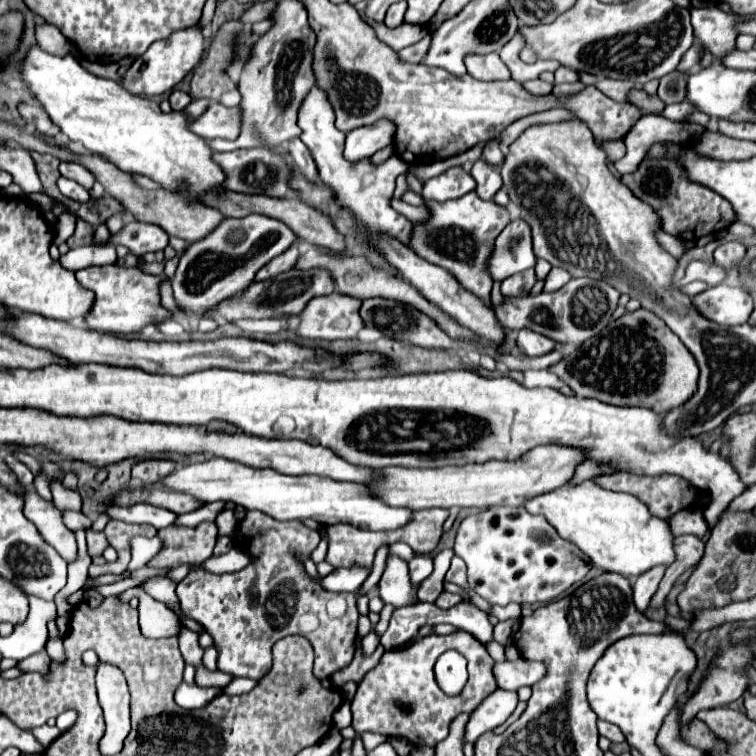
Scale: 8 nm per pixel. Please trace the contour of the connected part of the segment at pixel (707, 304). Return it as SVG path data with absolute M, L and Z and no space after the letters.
M718 284L700 292L694 296L694 306L708 320L728 326L746 324L754 310L752 296L744 288L728 284Z

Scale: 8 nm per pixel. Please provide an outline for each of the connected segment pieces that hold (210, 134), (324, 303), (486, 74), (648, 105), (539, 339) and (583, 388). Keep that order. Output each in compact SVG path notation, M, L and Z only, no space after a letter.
M212 102L208 110L190 124L190 130L206 140L212 138L236 140L236 136L240 134L240 126L242 126L242 112L238 106L228 108L220 102Z
M340 292L312 298L312 302L308 302L300 314L302 322L296 332L310 340L356 338L364 328L364 322L360 320L360 304L362 300Z
M486 54L486 56L468 56L464 60L466 70L470 76L482 81L506 81L511 79L508 68L500 60L498 54Z
M636 88L628 92L628 102L636 104L636 108L644 108L644 114L662 114L666 106L656 94L646 94L644 90L636 90Z
M520 330L516 344L526 356L544 356L556 348L554 340L550 340L548 336L536 334L532 330Z
M644 308L624 314L610 328L600 332L600 336L586 340L580 348L576 348L572 354L562 358L558 364L550 366L548 370L560 376L560 380L566 382L576 396L596 398L612 406L642 406L660 414L668 412L674 406L684 404L696 392L696 380L698 380L698 366L690 350L664 324L664 320L660 320L654 312Z

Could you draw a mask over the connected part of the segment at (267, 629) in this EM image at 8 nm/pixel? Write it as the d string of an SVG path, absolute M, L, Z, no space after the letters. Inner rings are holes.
M246 512L244 520L238 522L234 544L250 556L250 564L240 572L220 576L202 568L202 562L210 558L210 552L202 552L202 524L172 524L158 530L158 538L162 540L162 548L148 566L192 566L188 576L176 586L176 596L180 600L182 614L202 624L202 628L214 638L220 652L218 668L222 672L234 678L264 678L272 670L272 646L290 634L300 634L314 646L314 676L318 680L332 676L336 670L352 662L360 616L356 608L356 594L342 594L348 608L344 616L334 618L328 614L328 602L334 592L320 588L320 582L312 580L304 570L304 560L310 558L312 550L320 542L320 534L316 530L306 528L298 520L278 522L264 512Z

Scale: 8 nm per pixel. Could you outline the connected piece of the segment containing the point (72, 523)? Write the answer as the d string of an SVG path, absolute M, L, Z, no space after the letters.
M64 510L64 512L62 512L62 516L64 516L64 524L66 524L70 530L78 530L78 528L86 530L88 526L92 526L92 520L90 520L90 518L86 518L82 512Z

